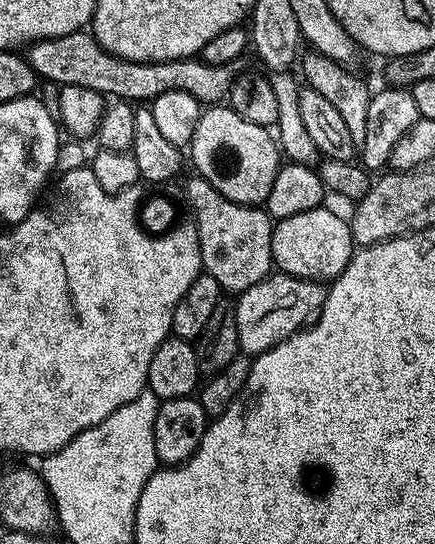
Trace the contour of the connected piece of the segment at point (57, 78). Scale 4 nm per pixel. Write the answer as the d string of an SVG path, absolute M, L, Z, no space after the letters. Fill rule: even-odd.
M87 30L52 40L37 40L30 45L29 59L31 69L40 81L52 80L55 86L85 86L104 98L114 98L119 102L150 102L161 94L169 94L169 90L181 90L185 94L193 94L200 105L215 106L228 99L233 79L230 67L215 68L201 58L162 60L152 64L123 60L105 51Z

